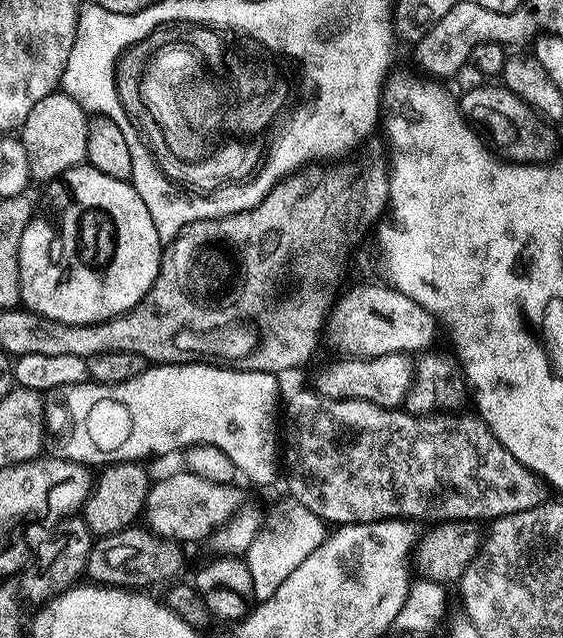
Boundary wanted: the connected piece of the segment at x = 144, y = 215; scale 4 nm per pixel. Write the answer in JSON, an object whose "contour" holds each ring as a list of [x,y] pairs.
{"contour":[[[86,163],[67,169],[63,173],[61,181],[62,184],[67,184],[68,193],[67,197],[59,197],[55,201],[55,213],[59,216],[59,225],[54,225],[47,217],[36,215],[32,217],[21,235],[21,243],[19,244],[19,299],[30,312],[37,313],[41,317],[48,317],[54,321],[70,325],[95,325],[98,321],[108,321],[110,317],[119,317],[123,313],[129,312],[147,294],[149,287],[153,287],[153,283],[157,279],[159,261],[163,258],[164,246],[157,235],[153,215],[149,215],[149,207],[145,207],[141,195],[130,181],[113,179]]]}

